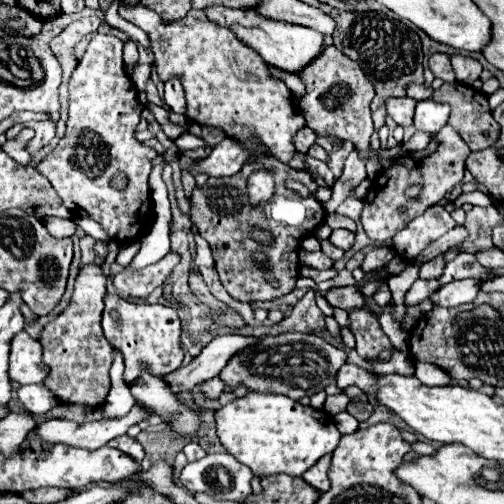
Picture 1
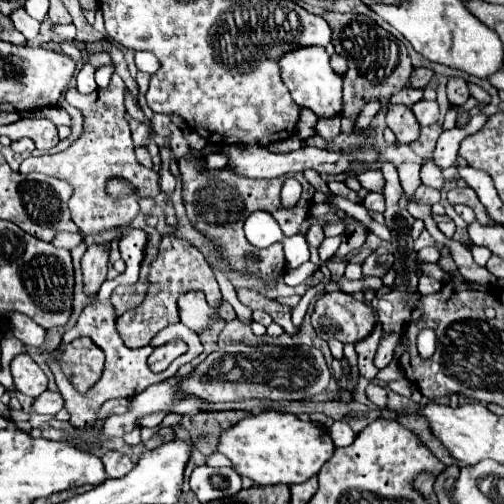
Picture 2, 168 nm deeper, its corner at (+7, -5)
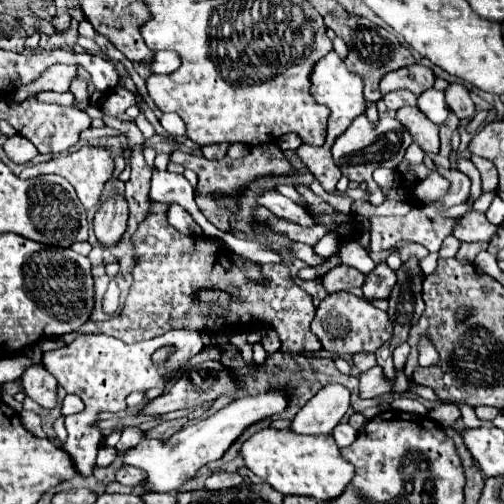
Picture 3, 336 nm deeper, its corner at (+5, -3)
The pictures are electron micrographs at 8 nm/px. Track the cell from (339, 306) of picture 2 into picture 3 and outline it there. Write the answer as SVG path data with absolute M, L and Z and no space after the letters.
M341 291L341 293L327 295L319 303L315 319L311 323L311 331L317 335L323 349L327 349L335 355L345 355L345 353L355 355L355 353L377 351L385 341L391 339L393 327L391 327L391 321L385 311L373 307L363 297L355 297L349 291Z

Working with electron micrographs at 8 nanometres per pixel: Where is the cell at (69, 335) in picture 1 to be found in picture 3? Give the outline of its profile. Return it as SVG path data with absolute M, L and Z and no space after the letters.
M115 195L109 197L105 203L101 203L101 207L95 213L93 225L95 225L95 237L105 249L111 249L119 243L121 235L127 229L127 217L129 209L125 197Z

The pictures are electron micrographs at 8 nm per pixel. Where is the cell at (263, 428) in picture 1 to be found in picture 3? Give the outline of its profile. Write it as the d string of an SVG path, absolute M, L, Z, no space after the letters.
M263 427L241 445L239 453L247 469L283 495L311 495L327 501L341 495L353 479L353 465L341 457L333 435L299 435L289 427Z

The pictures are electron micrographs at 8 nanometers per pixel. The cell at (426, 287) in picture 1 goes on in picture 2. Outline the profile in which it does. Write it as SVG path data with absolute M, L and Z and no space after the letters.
M421 275L421 279L419 279L419 289L421 289L421 295L435 293L437 289L441 289L441 281L431 279L431 277L427 277L427 275Z

